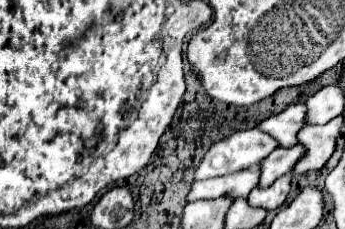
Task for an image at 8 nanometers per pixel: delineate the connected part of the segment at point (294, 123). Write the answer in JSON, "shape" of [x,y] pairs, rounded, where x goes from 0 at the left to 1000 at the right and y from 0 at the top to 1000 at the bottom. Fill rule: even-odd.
{"shape":[[[878,450],[838,459],[826,485],[797,493],[757,528],[745,563],[780,581],[809,624],[809,642],[843,642],[861,624],[861,572],[878,555],[878,502],[884,502]]]}

